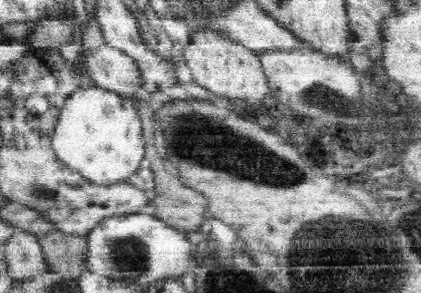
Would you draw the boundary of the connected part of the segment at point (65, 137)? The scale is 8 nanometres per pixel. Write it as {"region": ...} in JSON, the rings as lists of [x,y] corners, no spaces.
{"region":[[[100,86],[71,92],[60,110],[51,136],[51,146],[58,158],[100,186],[127,182],[128,176],[136,174],[144,160],[142,125],[133,101]]]}

